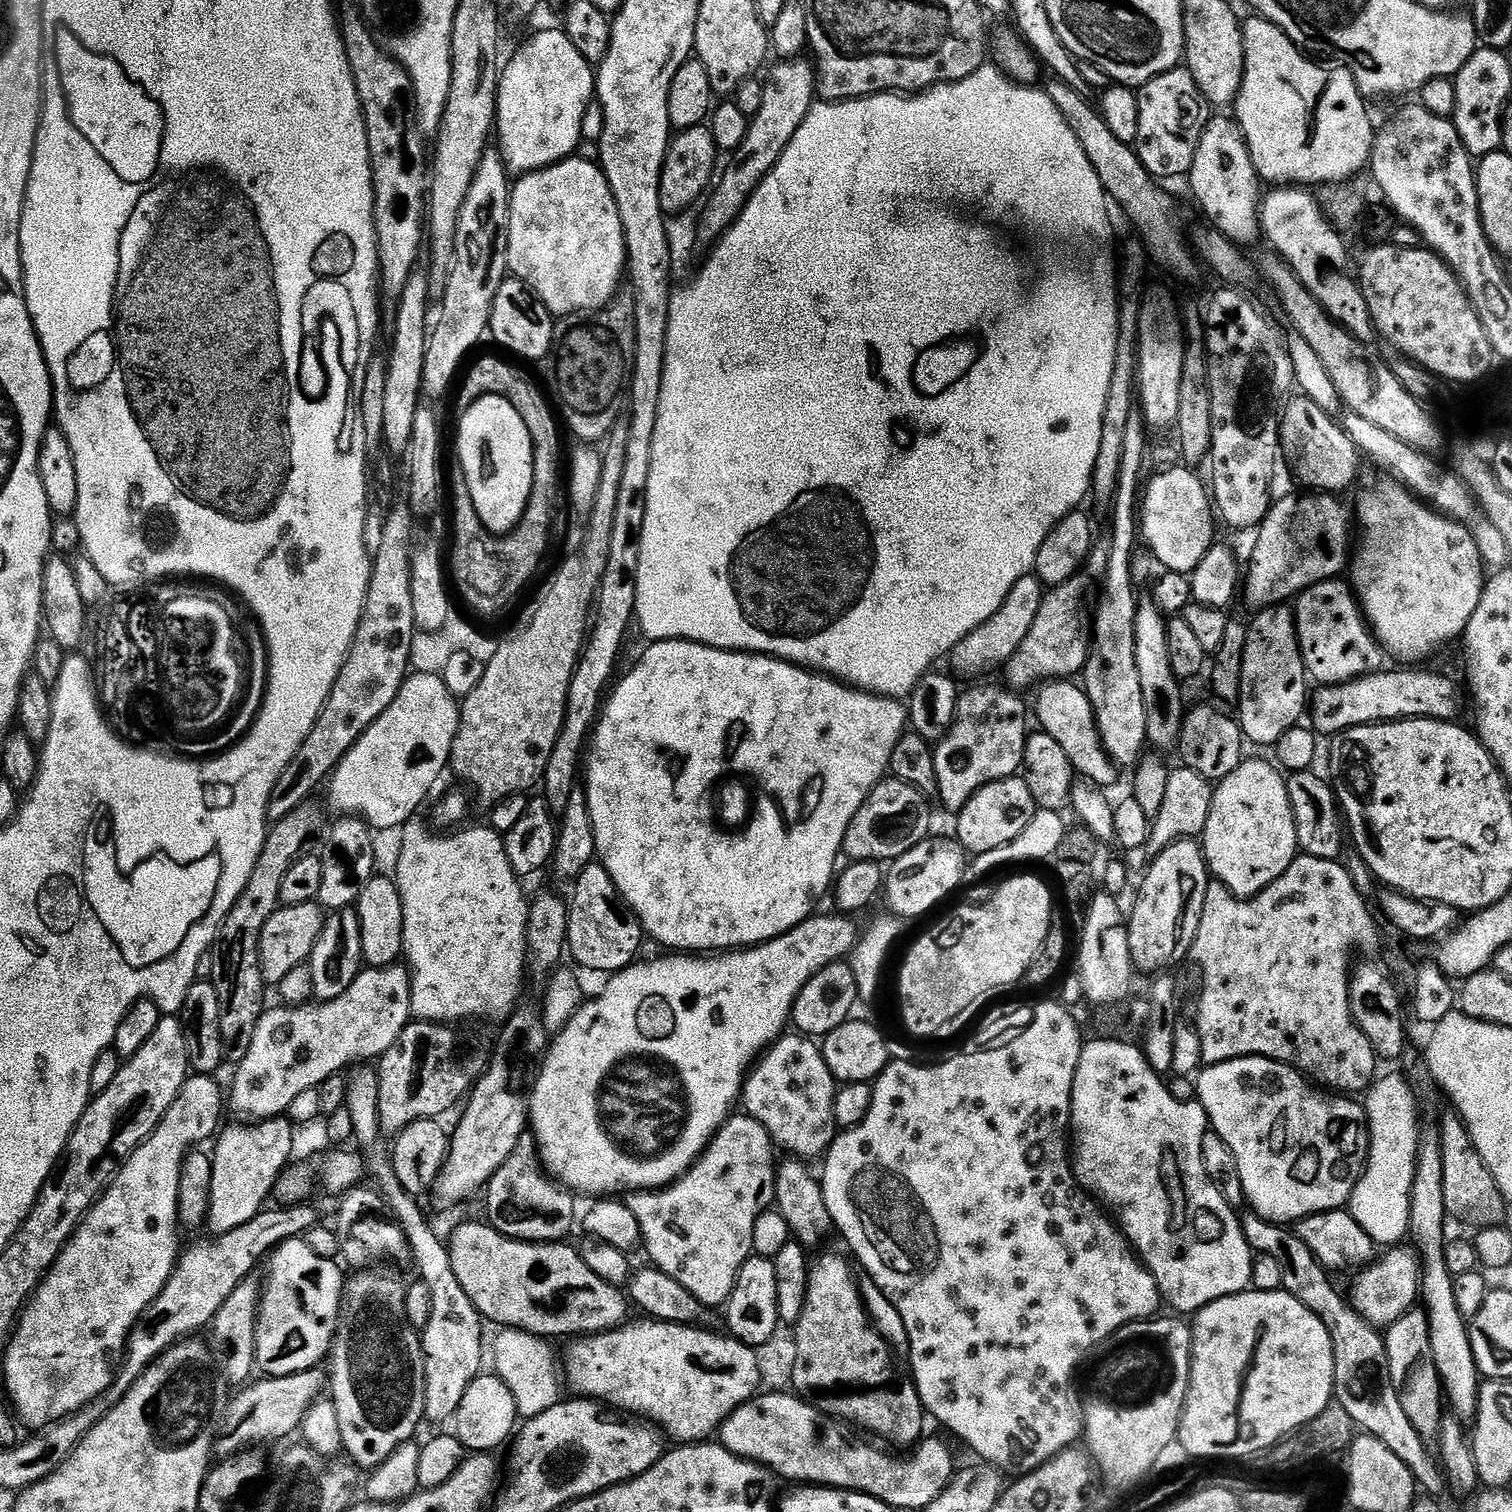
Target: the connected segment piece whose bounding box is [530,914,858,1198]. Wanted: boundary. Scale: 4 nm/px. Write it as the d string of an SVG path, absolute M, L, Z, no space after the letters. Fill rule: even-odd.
M813 914L808 917L807 920L801 922L797 928L792 928L786 934L782 934L778 938L773 940L765 940L764 943L749 947L747 950L736 950L731 954L720 954L715 958L687 958L679 957L680 960L652 960L649 964L640 964L641 962L633 963L632 967L624 968L621 972L615 973L611 977L612 980L608 984L608 989L601 994L597 1000L581 1003L580 1008L575 1015L568 1020L566 1027L559 1029L558 1035L560 1036L551 1041L550 1047L543 1057L542 1063L539 1065L538 1071L535 1073L536 1085L531 1085L530 1088L530 1128L531 1131L536 1131L536 1137L534 1137L535 1143L538 1145L538 1155L547 1170L548 1174L554 1177L563 1187L571 1190L573 1193L579 1194L579 1192L585 1192L586 1195L592 1196L591 1198L612 1198L617 1194L616 1192L624 1192L623 1194L631 1194L633 1192L639 1192L641 1190L659 1190L661 1188L667 1188L669 1184L672 1184L675 1180L680 1179L701 1156L704 1155L705 1148L708 1147L708 1143L715 1136L717 1130L720 1129L725 1122L728 1121L728 1117L733 1115L735 1106L737 1107L738 1101L741 1099L744 1090L744 1081L750 1071L755 1065L758 1057L769 1046L776 1043L781 1036L785 1035L786 1029L789 1027L792 1019L792 1007L794 1002L798 998L798 994L802 990L802 986L806 986L806 982L810 982L810 978L814 978L814 974L818 974L818 970L822 970L826 966L843 961L845 958L851 957L852 951L856 948L856 941L858 939L858 928L856 932L856 924L851 915L848 914L835 914L836 916L819 916L819 914Z

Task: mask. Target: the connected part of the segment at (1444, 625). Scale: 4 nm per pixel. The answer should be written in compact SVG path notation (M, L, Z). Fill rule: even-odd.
M1387 482L1380 484L1377 488L1372 488L1369 492L1364 492L1360 496L1360 501L1354 508L1354 516L1360 519L1360 524L1364 527L1364 545L1360 548L1360 553L1355 553L1354 559L1350 564L1350 573L1352 572L1351 583L1354 585L1354 591L1360 601L1360 606L1364 610L1365 617L1376 637L1380 641L1385 653L1397 656L1400 660L1424 660L1431 652L1439 650L1443 644L1448 644L1452 639L1463 637L1465 630L1468 628L1470 618L1474 610L1478 610L1478 602L1484 593L1486 583L1486 567L1483 559L1479 556L1478 546L1475 545L1475 539L1471 531L1463 523L1454 520L1437 511L1436 508L1429 506L1419 496L1410 492L1400 483Z

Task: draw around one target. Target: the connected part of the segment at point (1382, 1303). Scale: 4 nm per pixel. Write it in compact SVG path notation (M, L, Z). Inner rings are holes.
M1392 1246L1388 1252L1379 1257L1375 1262L1367 1265L1359 1273L1356 1285L1352 1288L1350 1303L1359 1316L1368 1325L1377 1329L1387 1329L1388 1325L1398 1322L1402 1314L1406 1314L1411 1308L1417 1307L1420 1296L1420 1278L1422 1275L1422 1265L1415 1247Z

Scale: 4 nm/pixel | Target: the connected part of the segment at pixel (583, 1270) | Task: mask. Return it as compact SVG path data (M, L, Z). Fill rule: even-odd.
M476 1220L460 1224L450 1239L450 1262L454 1266L454 1274L458 1274L462 1290L470 1294L470 1302L474 1302L485 1321L493 1320L504 1328L518 1328L541 1338L579 1338L598 1332L613 1332L621 1324L629 1323L629 1297L617 1285L603 1281L598 1274L594 1274L575 1247L572 1249L568 1244L544 1244L513 1238L499 1227L489 1224L479 1224Z

